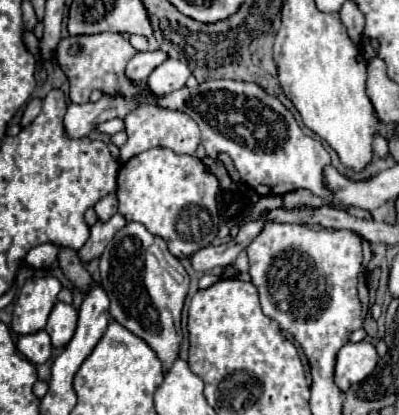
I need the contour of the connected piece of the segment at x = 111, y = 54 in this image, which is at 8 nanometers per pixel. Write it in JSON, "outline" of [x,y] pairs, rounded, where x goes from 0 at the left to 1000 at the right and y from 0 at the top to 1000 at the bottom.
{"outline":[[[246,80],[246,84],[195,84],[195,89],[165,89],[150,99],[140,137],[175,195],[175,239],[180,248],[216,248],[226,234],[226,219],[251,214],[256,224],[291,229],[341,229],[346,210],[316,190],[311,161],[321,142],[331,142],[346,123],[326,108],[321,94],[311,94],[301,80]]]}

